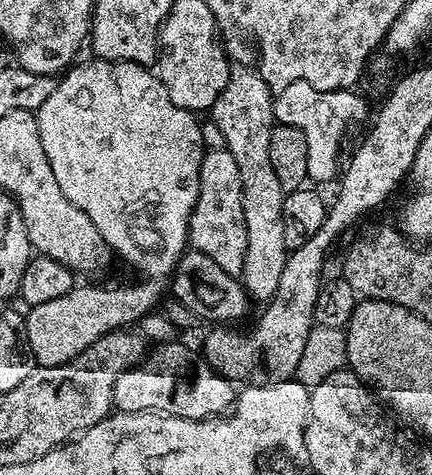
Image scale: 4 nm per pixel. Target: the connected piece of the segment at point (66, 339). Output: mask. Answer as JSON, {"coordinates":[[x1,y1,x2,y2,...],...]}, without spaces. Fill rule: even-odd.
{"coordinates":[[90,57,87,63,81,63,71,66,58,79,56,89,52,89,52,97,48,97,48,101,44,101,42,108,36,112,38,128,40,129,40,141,44,144,44,153,48,153,48,165,52,165,52,174,56,176,60,189,64,189,64,197,68,197,68,201,72,201,72,205,76,205,76,209,88,213,92,225,96,225,96,229,100,229,100,237,104,237,104,241,109,245,111,252,116,253,117,258,119,255,128,266,135,267,146,279,132,284,131,287,114,287,107,295,90,295,87,299,67,297,29,308,25,312,26,340,30,346,35,364,40,367,55,367,56,365,71,363,75,357,82,354,84,349,88,349,93,343,100,341,100,337,104,337,109,331,129,328,134,325,130,323,136,322,137,319,143,318,142,320,145,320,157,308,154,306,158,302,160,302,159,304,163,302,162,294,167,294,168,291,167,280,173,276,179,261,182,260,182,256,188,250,190,218,192,217,192,209,198,200,198,190,200,189,200,165,204,154,204,144,202,142,202,123,199,120,194,120,197,119,195,112,185,111,176,105,172,105,172,97,168,97,168,89,164,89,164,85,158,79,157,74,149,66,133,63,127,59,108,61,97,57]]}

